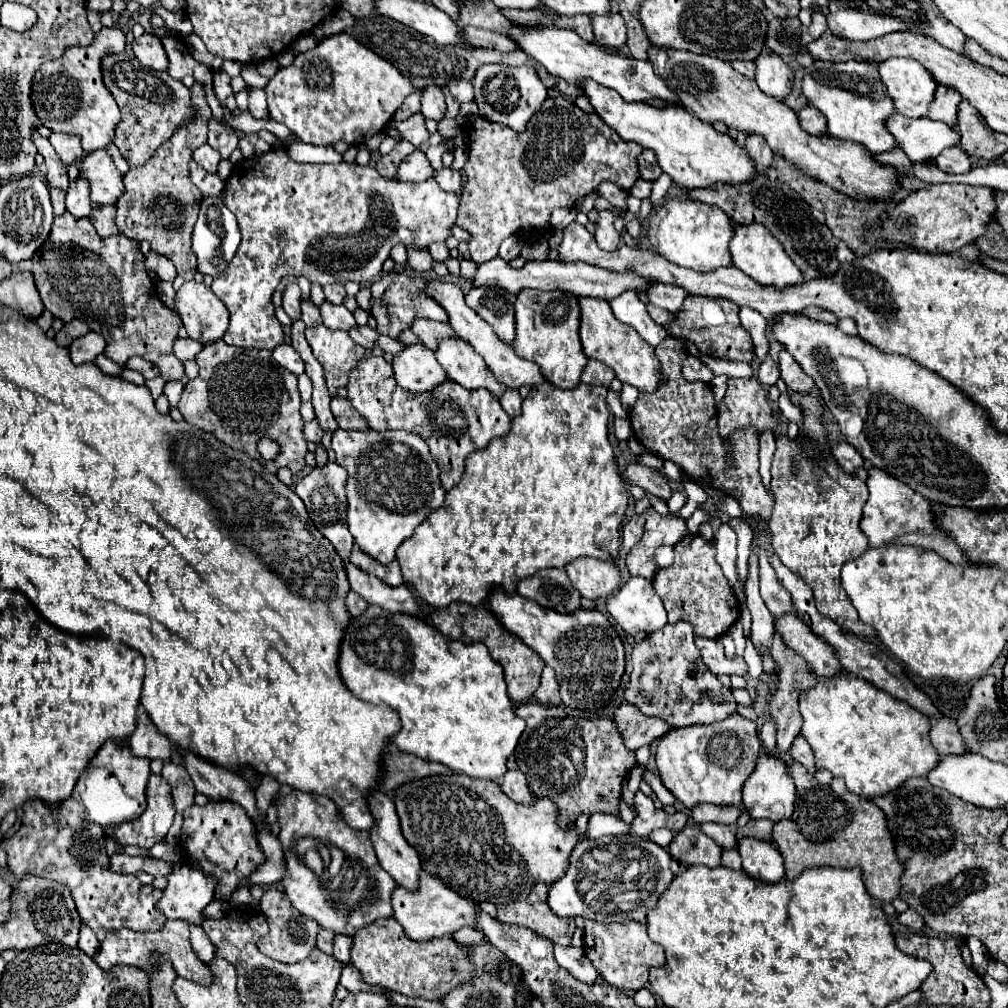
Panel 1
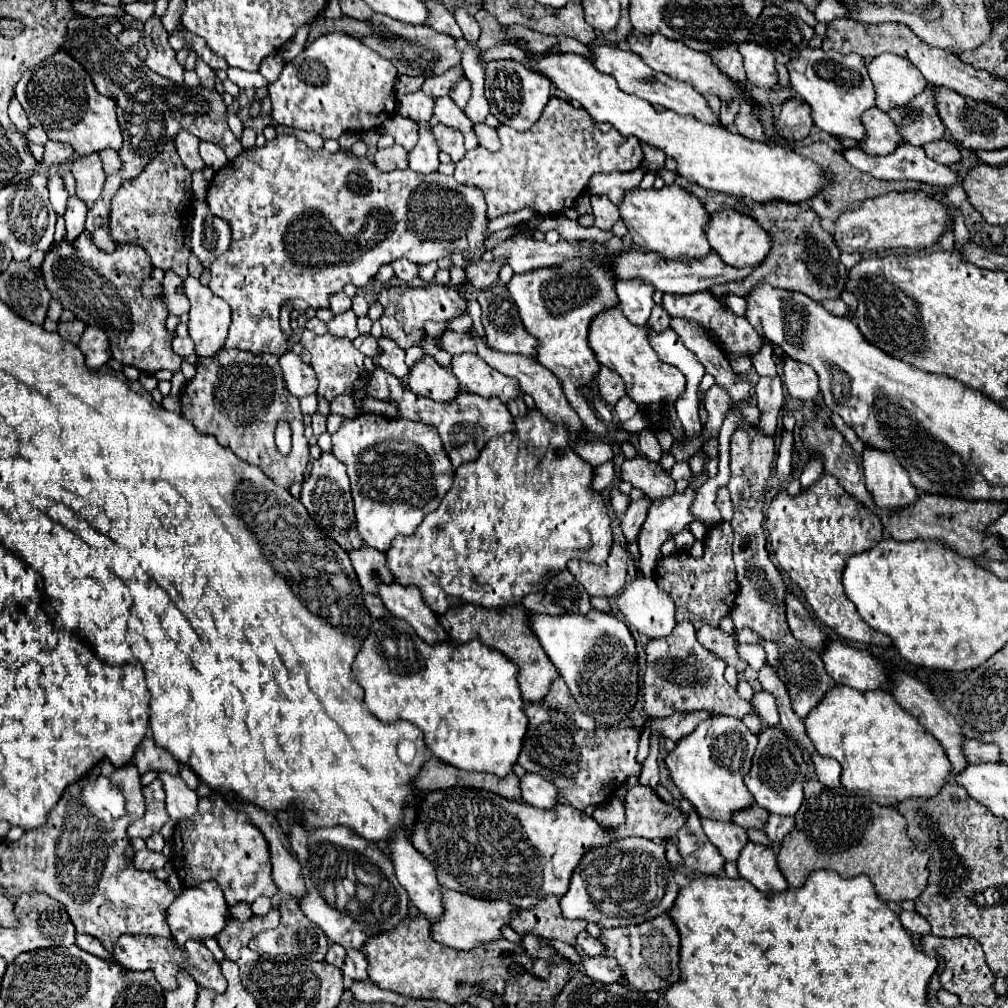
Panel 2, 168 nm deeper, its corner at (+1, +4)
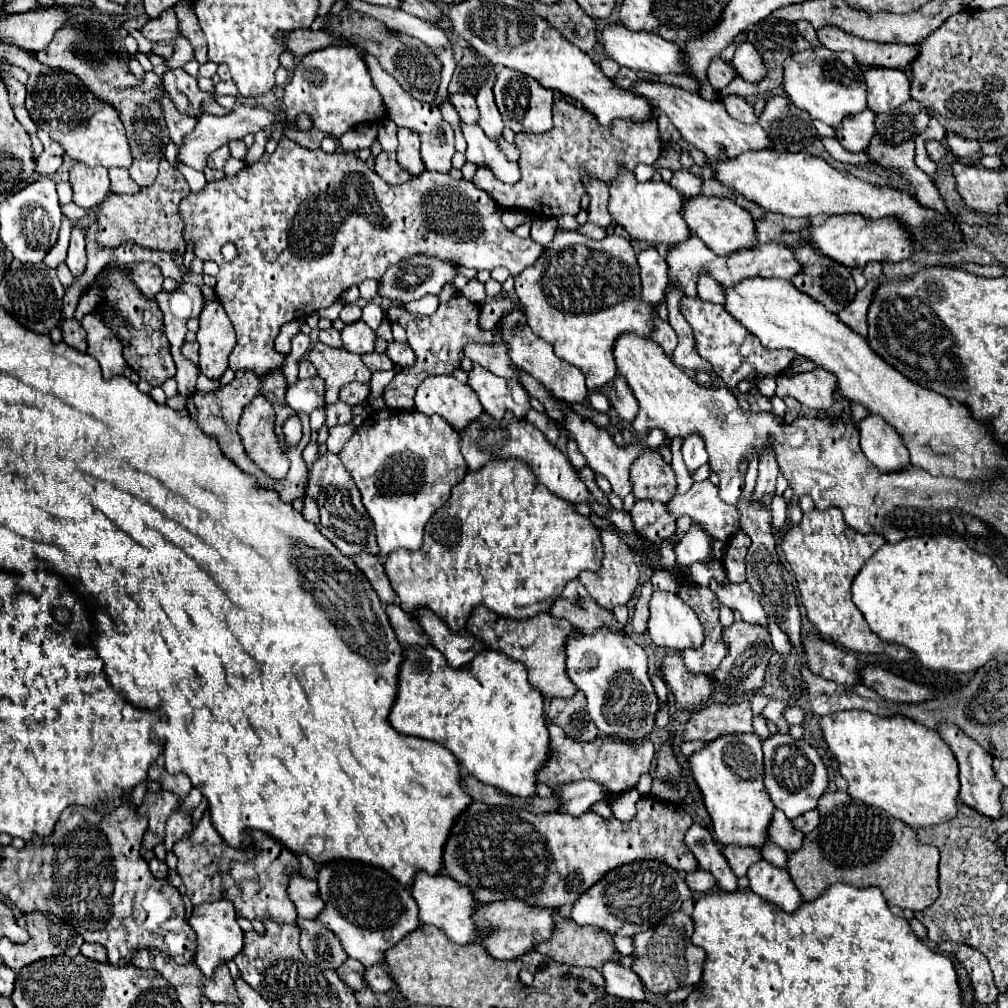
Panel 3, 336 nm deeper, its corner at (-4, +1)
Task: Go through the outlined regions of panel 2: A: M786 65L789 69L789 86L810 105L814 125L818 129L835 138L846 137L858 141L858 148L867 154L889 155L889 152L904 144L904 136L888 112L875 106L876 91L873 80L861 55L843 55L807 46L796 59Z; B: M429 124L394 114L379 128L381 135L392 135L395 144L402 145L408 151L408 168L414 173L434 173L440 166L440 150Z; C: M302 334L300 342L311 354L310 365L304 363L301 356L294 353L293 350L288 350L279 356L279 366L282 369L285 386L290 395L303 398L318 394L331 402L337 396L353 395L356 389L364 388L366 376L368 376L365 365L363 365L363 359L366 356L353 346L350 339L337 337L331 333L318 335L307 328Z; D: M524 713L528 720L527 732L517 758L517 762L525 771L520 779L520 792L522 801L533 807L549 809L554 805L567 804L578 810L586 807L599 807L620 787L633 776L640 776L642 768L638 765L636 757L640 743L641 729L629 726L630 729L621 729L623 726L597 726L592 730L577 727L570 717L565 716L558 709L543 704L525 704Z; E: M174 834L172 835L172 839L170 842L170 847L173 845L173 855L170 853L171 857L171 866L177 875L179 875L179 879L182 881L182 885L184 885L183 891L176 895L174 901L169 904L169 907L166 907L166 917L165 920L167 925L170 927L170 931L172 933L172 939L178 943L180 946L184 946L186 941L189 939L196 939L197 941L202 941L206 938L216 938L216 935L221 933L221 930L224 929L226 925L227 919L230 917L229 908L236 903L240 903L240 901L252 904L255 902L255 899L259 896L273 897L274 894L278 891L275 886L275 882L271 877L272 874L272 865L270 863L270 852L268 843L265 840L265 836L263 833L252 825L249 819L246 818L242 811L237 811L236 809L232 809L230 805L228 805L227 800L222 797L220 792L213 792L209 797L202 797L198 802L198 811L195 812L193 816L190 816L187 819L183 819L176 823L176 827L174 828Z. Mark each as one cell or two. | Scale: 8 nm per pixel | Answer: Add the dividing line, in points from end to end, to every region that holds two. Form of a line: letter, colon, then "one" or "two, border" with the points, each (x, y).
A: two, border (874, 106), (871, 106), (861, 118), (865, 134), (864, 138), (858, 142)
B: two, border (419, 123), (417, 125), (417, 142), (408, 152)
C: two, border (310, 364), (317, 379), (316, 393)
D: two, border (527, 772), (542, 774), (556, 788), (557, 800), (559, 802)
E: two, border (184, 887), (193, 886), (202, 880), (211, 880), (218, 886), (229, 907)

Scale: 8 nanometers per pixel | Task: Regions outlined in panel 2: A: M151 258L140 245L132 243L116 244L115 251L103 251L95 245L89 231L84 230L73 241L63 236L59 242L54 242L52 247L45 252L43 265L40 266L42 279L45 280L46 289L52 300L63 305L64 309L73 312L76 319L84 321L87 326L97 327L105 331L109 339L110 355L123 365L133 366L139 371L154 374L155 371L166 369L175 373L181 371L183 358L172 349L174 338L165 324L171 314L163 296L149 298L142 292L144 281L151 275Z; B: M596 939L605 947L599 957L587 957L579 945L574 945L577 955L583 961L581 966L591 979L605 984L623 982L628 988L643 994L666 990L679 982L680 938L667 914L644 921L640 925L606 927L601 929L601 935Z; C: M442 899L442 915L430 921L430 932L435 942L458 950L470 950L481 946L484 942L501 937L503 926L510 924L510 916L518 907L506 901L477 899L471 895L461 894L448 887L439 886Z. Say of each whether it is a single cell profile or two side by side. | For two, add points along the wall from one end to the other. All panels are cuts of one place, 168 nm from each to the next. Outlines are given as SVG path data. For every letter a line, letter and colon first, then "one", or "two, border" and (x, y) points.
A: one
B: two, border (601, 956), (610, 956), (614, 960), (620, 968), (623, 981)
C: one

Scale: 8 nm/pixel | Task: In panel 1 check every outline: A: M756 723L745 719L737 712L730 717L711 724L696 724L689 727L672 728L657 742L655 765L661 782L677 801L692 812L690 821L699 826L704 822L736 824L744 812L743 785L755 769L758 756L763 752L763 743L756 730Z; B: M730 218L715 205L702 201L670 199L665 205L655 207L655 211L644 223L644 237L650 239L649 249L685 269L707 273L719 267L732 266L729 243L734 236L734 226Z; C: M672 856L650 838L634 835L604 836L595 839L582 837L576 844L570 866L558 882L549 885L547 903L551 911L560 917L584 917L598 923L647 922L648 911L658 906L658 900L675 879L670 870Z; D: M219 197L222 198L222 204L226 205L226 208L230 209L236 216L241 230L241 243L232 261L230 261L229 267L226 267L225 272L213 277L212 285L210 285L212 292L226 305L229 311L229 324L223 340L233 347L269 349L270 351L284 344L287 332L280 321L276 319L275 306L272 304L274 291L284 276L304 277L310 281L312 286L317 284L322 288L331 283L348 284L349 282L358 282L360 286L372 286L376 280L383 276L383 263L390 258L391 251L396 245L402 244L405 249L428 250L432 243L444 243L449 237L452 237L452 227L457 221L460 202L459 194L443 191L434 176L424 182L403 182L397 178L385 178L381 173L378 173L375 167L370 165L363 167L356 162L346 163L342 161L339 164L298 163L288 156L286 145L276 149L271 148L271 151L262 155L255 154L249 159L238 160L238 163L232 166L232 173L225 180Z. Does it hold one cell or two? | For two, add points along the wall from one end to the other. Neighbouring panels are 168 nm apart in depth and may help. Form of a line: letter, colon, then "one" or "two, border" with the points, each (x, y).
A: two, border (742, 806), (701, 802), (691, 810)
B: one
C: one
D: one

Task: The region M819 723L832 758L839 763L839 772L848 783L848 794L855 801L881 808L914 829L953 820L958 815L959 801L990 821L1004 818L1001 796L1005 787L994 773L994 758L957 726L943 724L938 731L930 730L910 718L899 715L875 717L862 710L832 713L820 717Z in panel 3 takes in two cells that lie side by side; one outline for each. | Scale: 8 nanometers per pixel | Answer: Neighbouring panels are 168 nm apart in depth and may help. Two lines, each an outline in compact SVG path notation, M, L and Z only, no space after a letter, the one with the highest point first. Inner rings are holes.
M862 710L832 713L820 717L819 723L832 758L839 763L839 772L848 783L848 794L855 801L881 808L914 829L942 825L958 815L959 765L938 731L903 716L875 717Z
M943 724L938 728L942 740L950 746L956 756L959 765L960 795L963 805L979 812L982 817L990 818L990 821L999 821L1004 818L1001 796L1004 784L998 780L993 770L994 758L978 742L968 737L957 726Z

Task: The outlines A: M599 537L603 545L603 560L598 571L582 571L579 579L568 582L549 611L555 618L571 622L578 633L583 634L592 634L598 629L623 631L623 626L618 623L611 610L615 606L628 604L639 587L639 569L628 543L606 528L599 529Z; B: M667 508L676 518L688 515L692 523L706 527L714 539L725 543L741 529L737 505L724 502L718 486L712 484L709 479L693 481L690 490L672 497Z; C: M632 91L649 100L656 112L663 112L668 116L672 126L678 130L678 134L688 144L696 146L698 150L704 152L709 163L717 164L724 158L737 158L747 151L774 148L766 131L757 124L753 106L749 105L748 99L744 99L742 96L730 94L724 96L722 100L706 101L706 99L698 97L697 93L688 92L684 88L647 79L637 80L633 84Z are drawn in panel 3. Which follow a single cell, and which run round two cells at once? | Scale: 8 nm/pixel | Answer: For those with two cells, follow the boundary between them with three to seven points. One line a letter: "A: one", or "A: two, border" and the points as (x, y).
A: two, border (579, 579), (592, 599), (610, 611)
B: one
C: two, border (721, 100), (720, 103), (725, 111), (732, 117), (745, 123), (756, 123)

